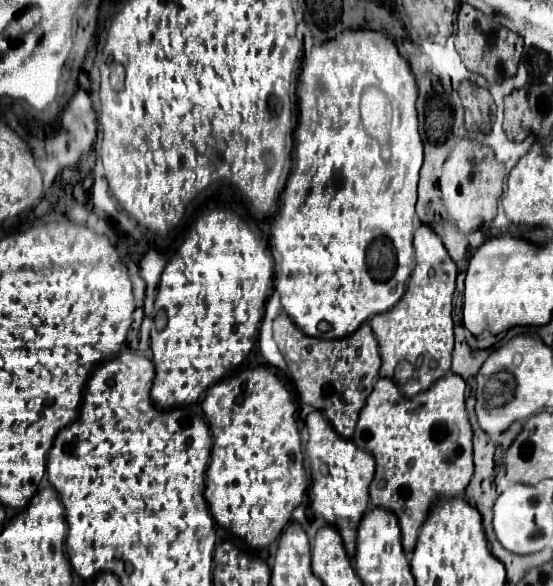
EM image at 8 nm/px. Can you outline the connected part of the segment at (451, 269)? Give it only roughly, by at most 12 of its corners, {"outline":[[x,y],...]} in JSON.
{"outline":[[417,225],[403,299],[369,319],[407,397],[451,369],[457,267],[431,225]]}

